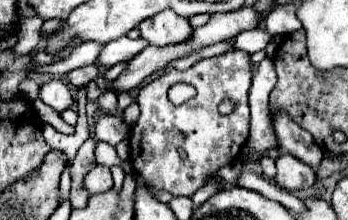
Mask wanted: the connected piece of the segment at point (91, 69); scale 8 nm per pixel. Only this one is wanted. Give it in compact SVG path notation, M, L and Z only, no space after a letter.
M88 64L88 66L80 66L72 72L66 74L66 80L72 84L72 86L86 86L90 82L94 82L96 78L100 76L100 70L96 64Z

